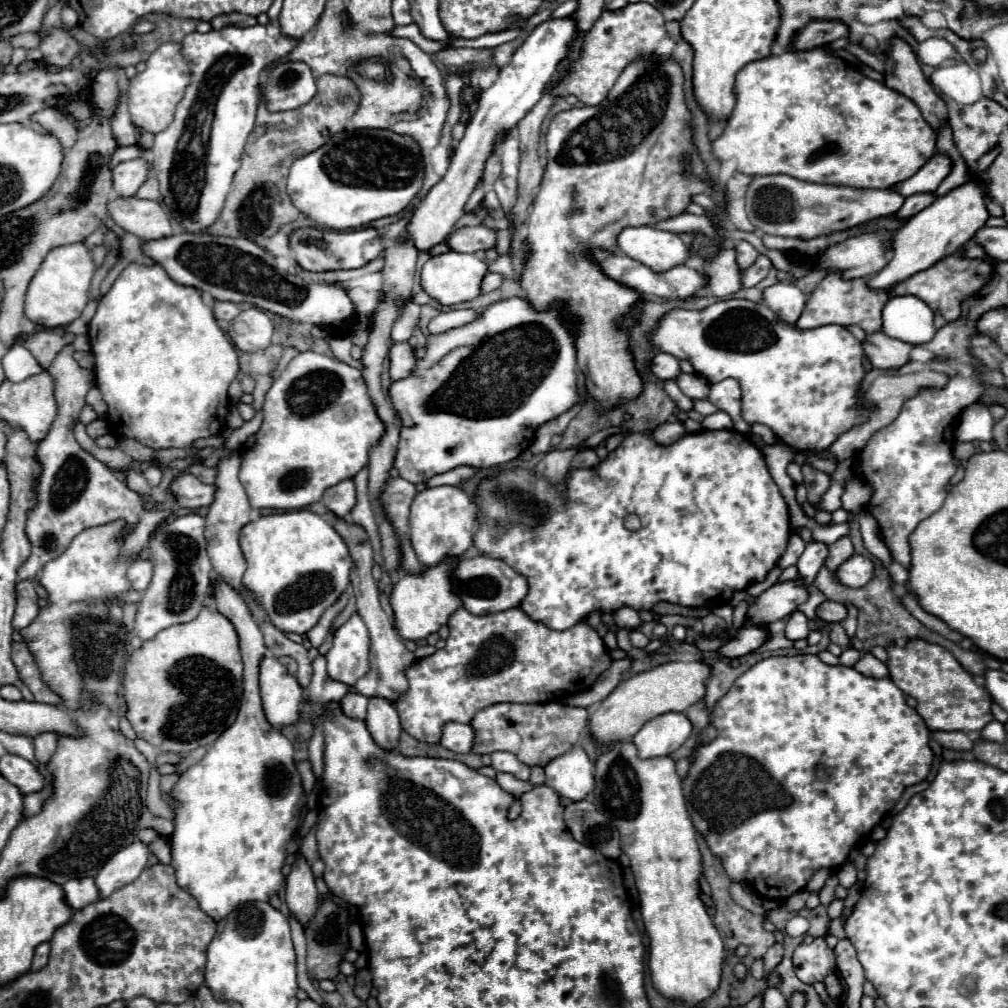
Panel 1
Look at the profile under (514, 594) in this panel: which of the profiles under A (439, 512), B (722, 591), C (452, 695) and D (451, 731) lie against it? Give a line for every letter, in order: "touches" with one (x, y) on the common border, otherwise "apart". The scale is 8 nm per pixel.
A: touches (460, 556)
B: touches (511, 568)
C: touches (486, 614)
D: apart

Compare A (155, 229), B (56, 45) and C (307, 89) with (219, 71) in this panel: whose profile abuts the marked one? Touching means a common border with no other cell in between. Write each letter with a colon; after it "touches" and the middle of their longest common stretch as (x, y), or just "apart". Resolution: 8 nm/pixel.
A: touches (173, 221)
B: apart
C: touches (261, 79)

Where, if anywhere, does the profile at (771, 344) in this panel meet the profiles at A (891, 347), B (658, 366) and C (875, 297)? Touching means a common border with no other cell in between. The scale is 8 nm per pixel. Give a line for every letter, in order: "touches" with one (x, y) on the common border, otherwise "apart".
A: touches (862, 349)
B: touches (669, 354)
C: touches (818, 326)

